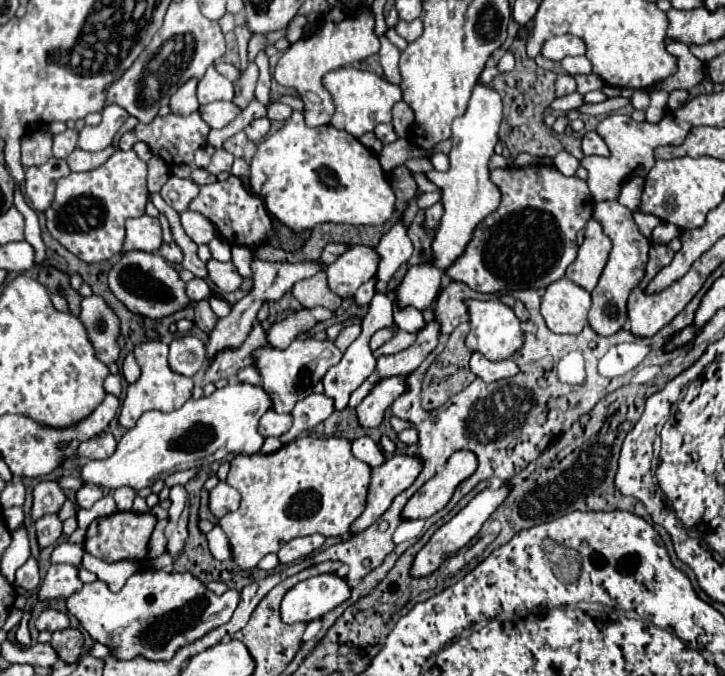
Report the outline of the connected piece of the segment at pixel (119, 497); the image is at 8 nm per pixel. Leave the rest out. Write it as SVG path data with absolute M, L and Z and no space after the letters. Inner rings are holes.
M118 488L112 492L118 510L132 510L132 500L136 498L136 492L132 488Z

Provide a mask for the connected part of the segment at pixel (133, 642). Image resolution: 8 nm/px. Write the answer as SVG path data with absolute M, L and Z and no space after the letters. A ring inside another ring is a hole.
M146 570L132 574L118 594L112 594L100 580L84 584L82 590L68 598L66 608L80 620L82 628L86 628L96 642L110 646L120 660L130 660L134 656L170 660L180 646L186 646L212 628L226 624L238 602L238 590L226 590L222 596L216 596L190 574Z

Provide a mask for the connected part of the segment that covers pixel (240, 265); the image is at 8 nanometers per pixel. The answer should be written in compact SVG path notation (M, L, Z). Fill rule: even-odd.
M232 246L232 264L236 266L236 270L240 272L242 278L250 278L252 276L250 262L252 262L252 250L250 248Z

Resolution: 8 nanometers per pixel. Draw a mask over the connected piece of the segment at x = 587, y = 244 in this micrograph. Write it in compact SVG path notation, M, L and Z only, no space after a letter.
M592 218L586 226L584 242L578 248L578 258L566 270L566 278L576 282L578 286L586 288L588 292L594 290L594 286L608 262L610 248L612 248L610 238L604 234L600 222Z

